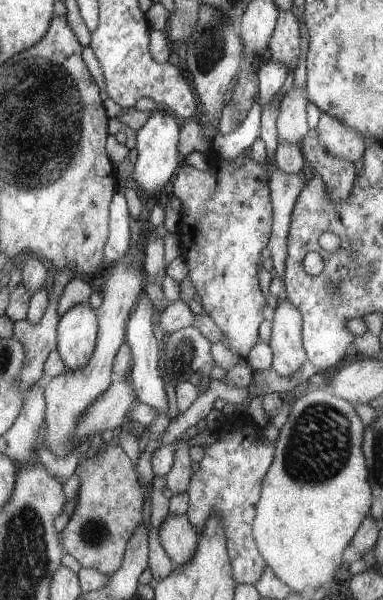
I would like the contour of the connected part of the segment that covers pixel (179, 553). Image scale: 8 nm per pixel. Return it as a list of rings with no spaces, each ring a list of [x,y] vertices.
[[[185,514],[182,516],[170,516],[161,525],[158,532],[162,546],[166,553],[172,558],[175,566],[186,565],[196,552],[199,535],[186,520]]]

